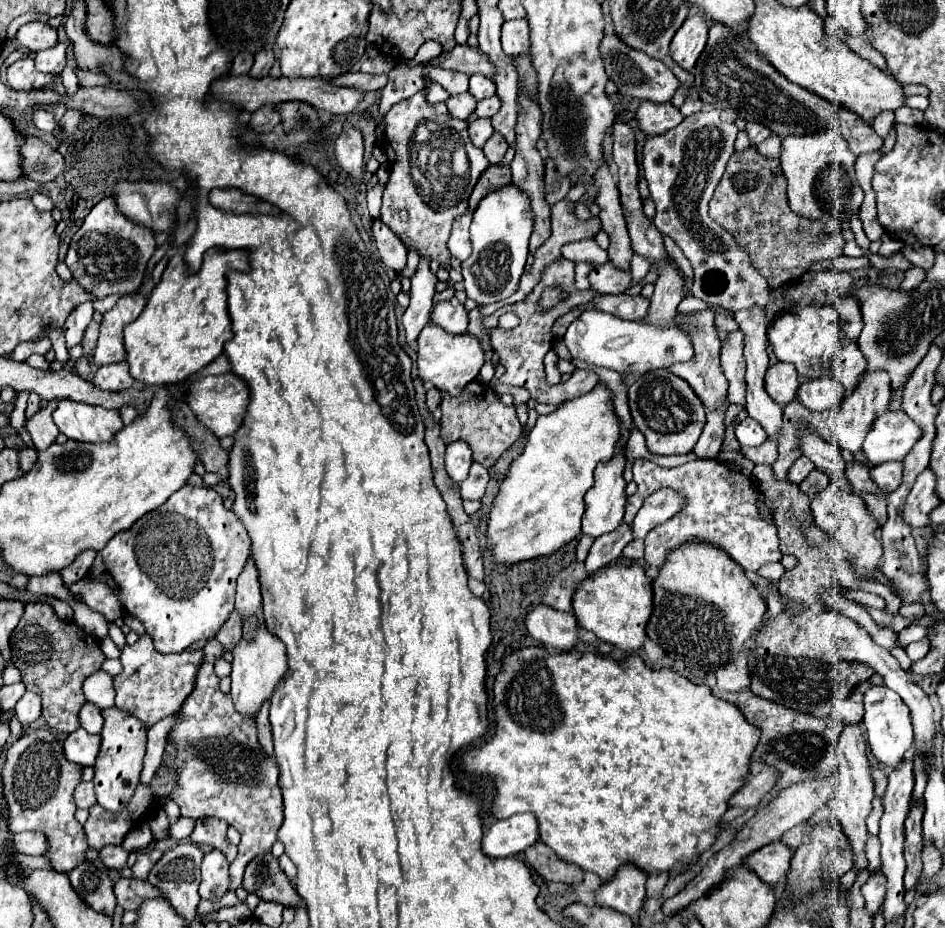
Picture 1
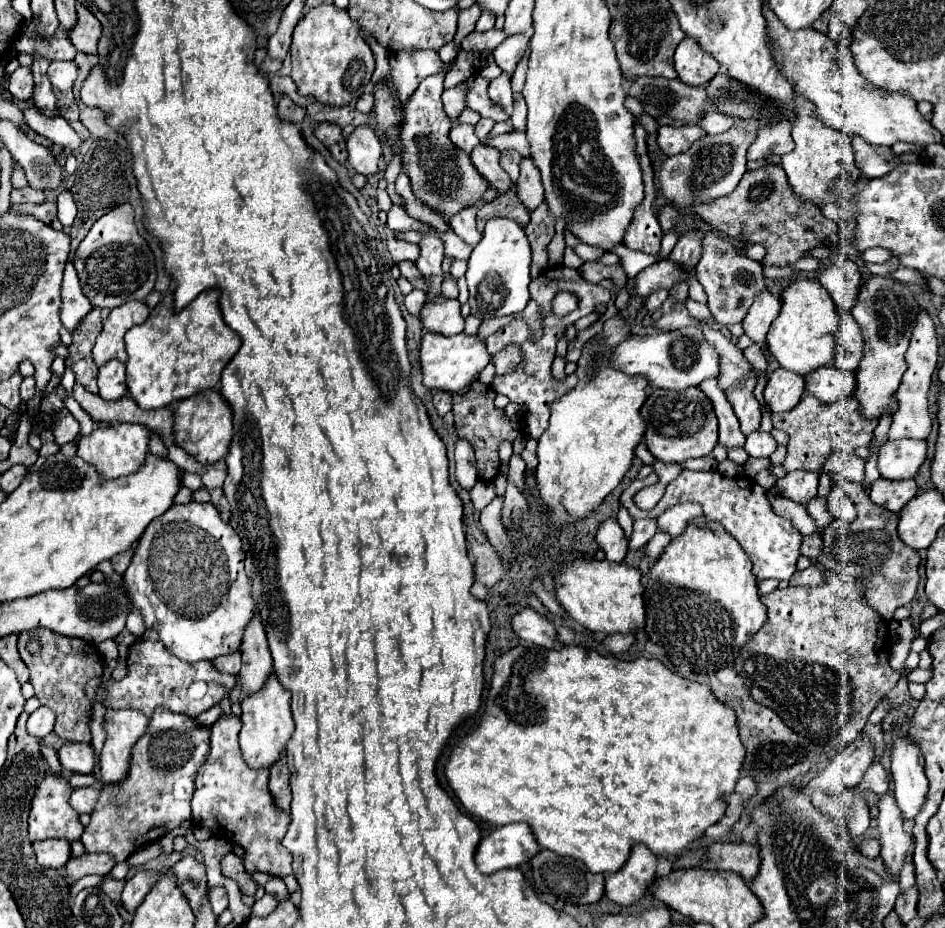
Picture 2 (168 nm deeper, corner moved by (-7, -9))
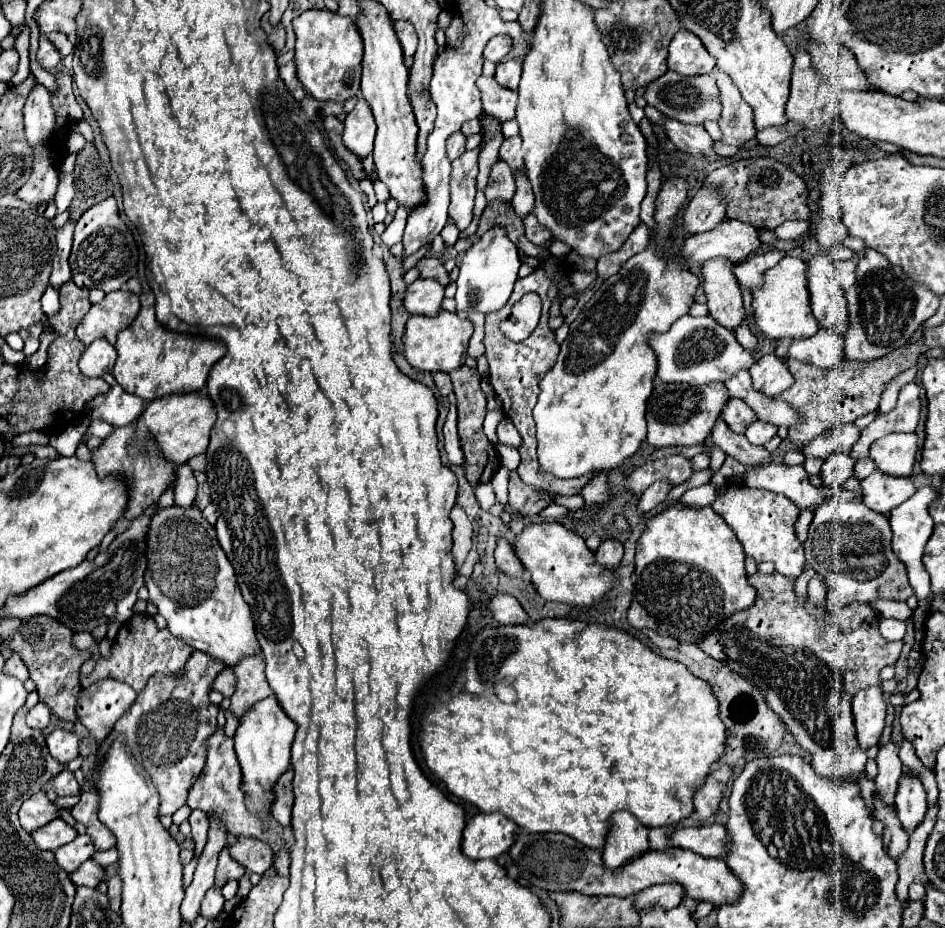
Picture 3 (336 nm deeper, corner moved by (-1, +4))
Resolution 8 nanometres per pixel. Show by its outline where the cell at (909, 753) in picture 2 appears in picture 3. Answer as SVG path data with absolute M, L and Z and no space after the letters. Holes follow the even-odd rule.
M902 775L894 799L894 807L898 813L898 819L902 821L904 829L910 833L914 831L926 813L926 791L918 777L914 775Z

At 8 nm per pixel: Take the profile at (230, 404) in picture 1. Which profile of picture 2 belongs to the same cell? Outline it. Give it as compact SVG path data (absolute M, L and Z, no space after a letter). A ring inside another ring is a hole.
M216 388L210 392L200 392L200 396L190 396L190 400L180 400L174 410L174 442L184 448L196 462L214 464L222 460L228 452L232 436L232 412L226 400Z

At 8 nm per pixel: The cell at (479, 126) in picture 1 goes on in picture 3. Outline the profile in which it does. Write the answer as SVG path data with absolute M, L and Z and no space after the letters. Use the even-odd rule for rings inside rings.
M496 161L490 169L490 179L484 189L486 199L504 199L510 201L514 195L514 179L512 179L512 169L504 161Z

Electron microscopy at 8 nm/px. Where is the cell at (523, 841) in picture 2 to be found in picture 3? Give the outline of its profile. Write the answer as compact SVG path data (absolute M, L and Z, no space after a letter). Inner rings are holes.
M480 813L468 821L462 833L462 853L476 861L496 859L512 847L516 833L516 823L506 815Z

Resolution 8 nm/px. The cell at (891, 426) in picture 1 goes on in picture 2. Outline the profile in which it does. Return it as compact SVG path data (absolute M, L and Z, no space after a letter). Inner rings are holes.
M894 440L886 442L878 452L878 470L886 480L914 478L926 460L924 440Z

